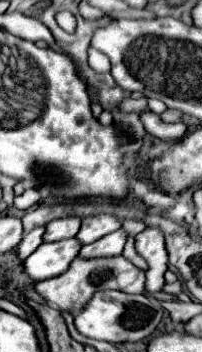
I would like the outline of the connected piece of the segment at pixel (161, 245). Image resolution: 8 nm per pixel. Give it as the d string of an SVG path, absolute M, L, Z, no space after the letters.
M145 228L135 236L137 252L147 260L149 270L147 274L147 290L161 292L165 286L163 274L167 272L167 250L165 250L165 236L159 228Z

